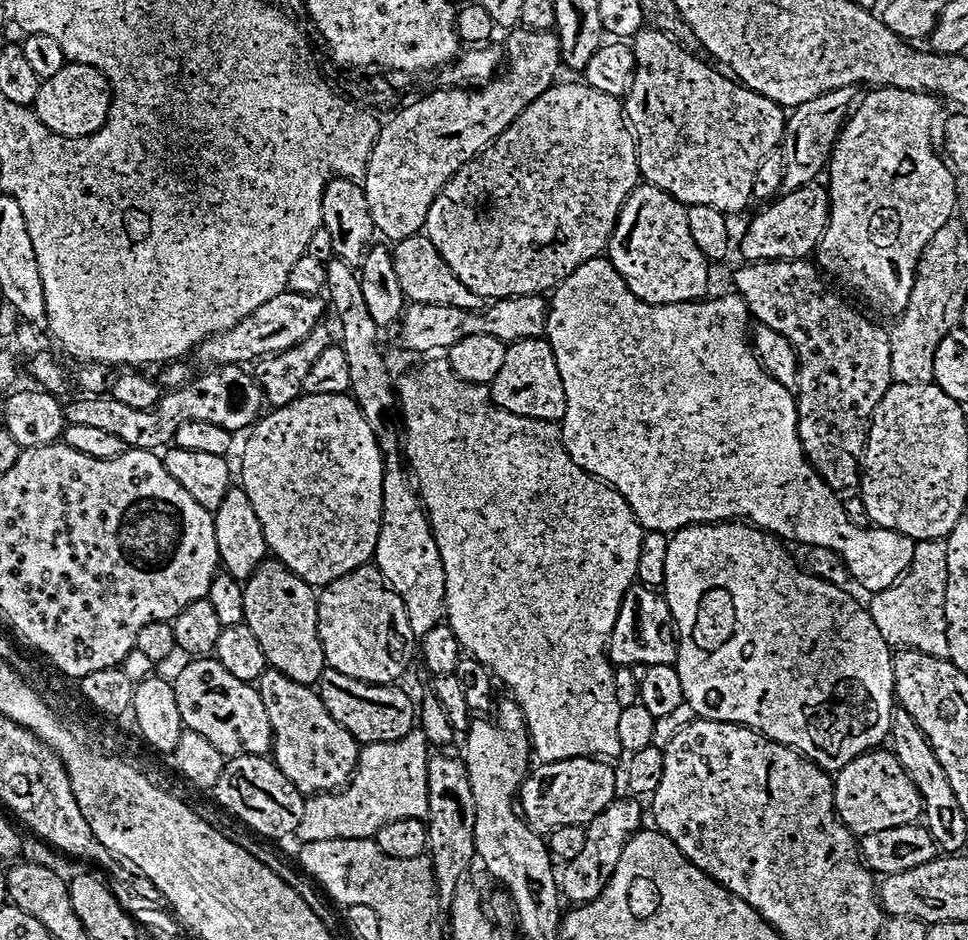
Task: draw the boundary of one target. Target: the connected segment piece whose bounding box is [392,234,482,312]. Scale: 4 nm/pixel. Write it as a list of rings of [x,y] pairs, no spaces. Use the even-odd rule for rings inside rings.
[[[417,234],[410,238],[395,241],[392,248],[394,274],[398,274],[398,286],[402,286],[405,301],[413,304],[433,304],[434,306],[458,306],[467,312],[477,311],[481,307],[482,298],[474,294],[457,278],[454,270],[438,254],[434,242],[430,242],[427,234]]]

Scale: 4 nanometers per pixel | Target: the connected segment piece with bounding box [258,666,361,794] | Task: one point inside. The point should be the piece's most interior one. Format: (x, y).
(316, 754)

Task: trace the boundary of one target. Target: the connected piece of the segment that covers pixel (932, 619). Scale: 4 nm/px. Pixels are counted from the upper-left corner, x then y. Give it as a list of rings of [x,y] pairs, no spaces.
[[[918,540],[914,546],[914,558],[896,583],[886,590],[871,593],[866,607],[878,634],[896,650],[909,648],[922,654],[947,657],[950,650],[946,626],[946,582],[948,545],[944,540]]]

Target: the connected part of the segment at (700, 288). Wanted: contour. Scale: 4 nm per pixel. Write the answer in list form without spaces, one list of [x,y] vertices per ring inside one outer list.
[[[641,182],[628,195],[618,214],[608,239],[606,259],[618,270],[629,290],[647,304],[681,304],[709,295],[710,262],[690,235],[687,213],[687,207],[666,194],[666,190]]]

